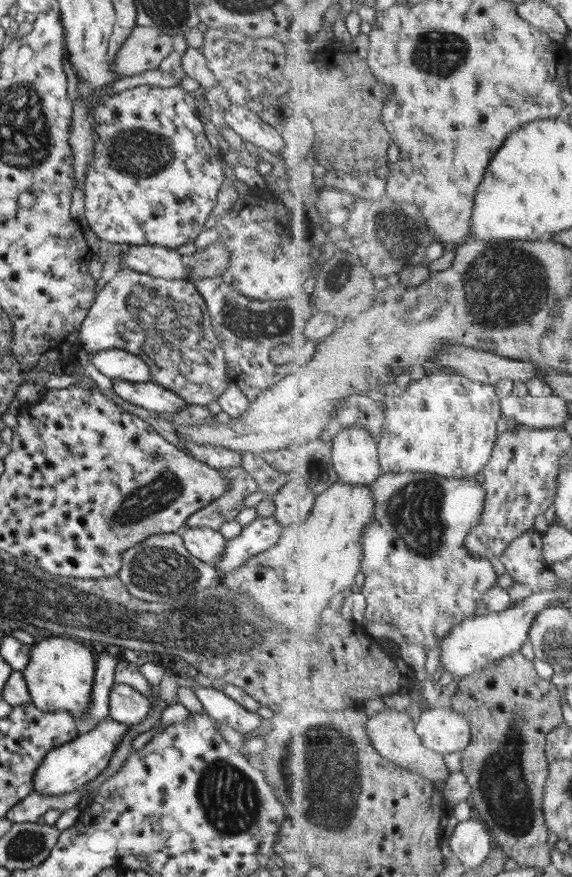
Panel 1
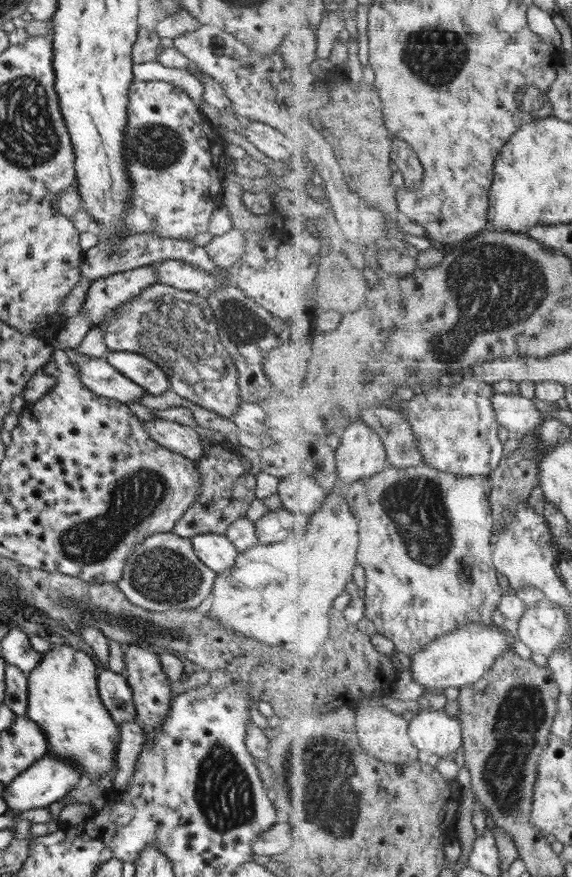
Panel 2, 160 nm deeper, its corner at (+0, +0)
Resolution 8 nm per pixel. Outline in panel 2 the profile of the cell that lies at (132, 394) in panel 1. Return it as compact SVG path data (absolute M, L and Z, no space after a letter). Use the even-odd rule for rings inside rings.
M69 350L68 353L72 358L77 379L93 394L121 403L137 402L139 396L147 394L140 386L113 370L104 357L85 358L86 356L75 353L75 350Z

